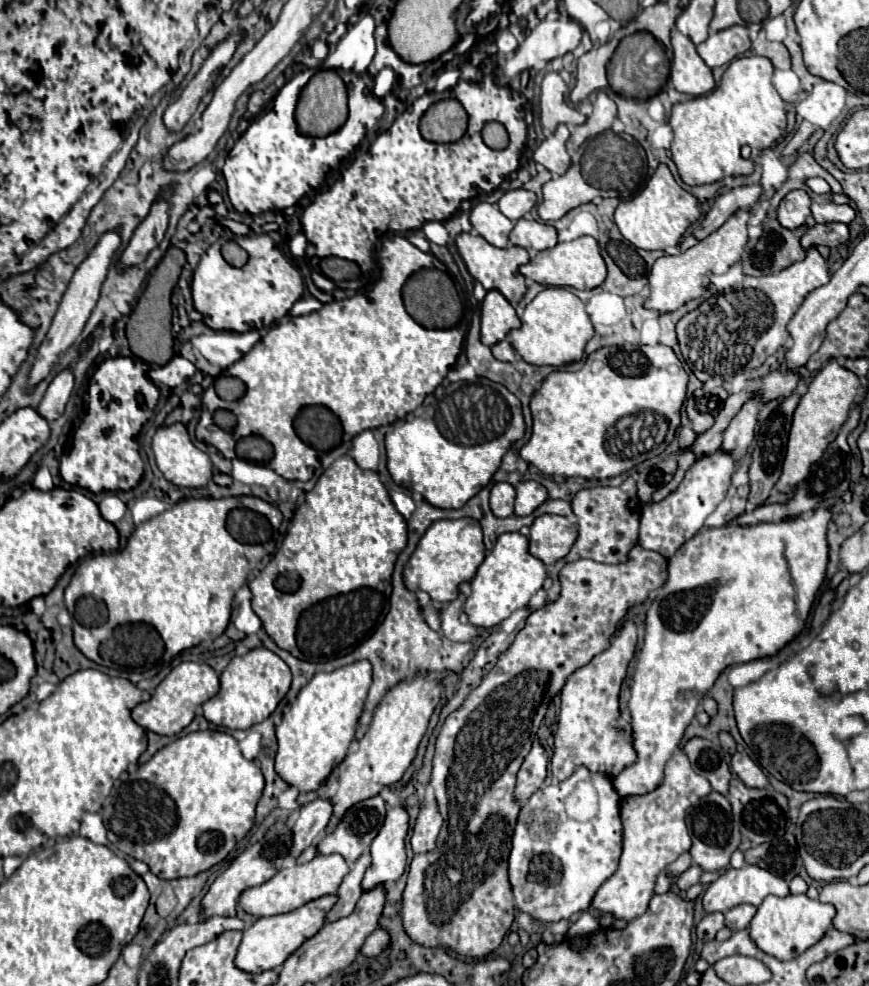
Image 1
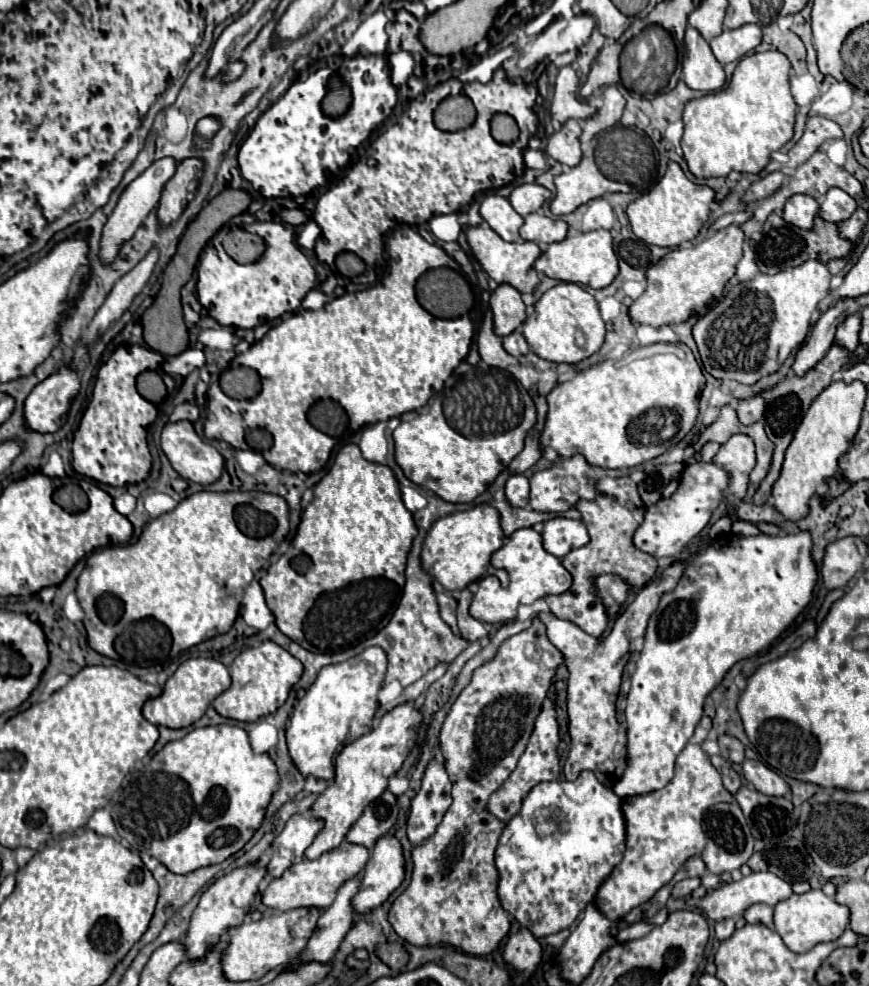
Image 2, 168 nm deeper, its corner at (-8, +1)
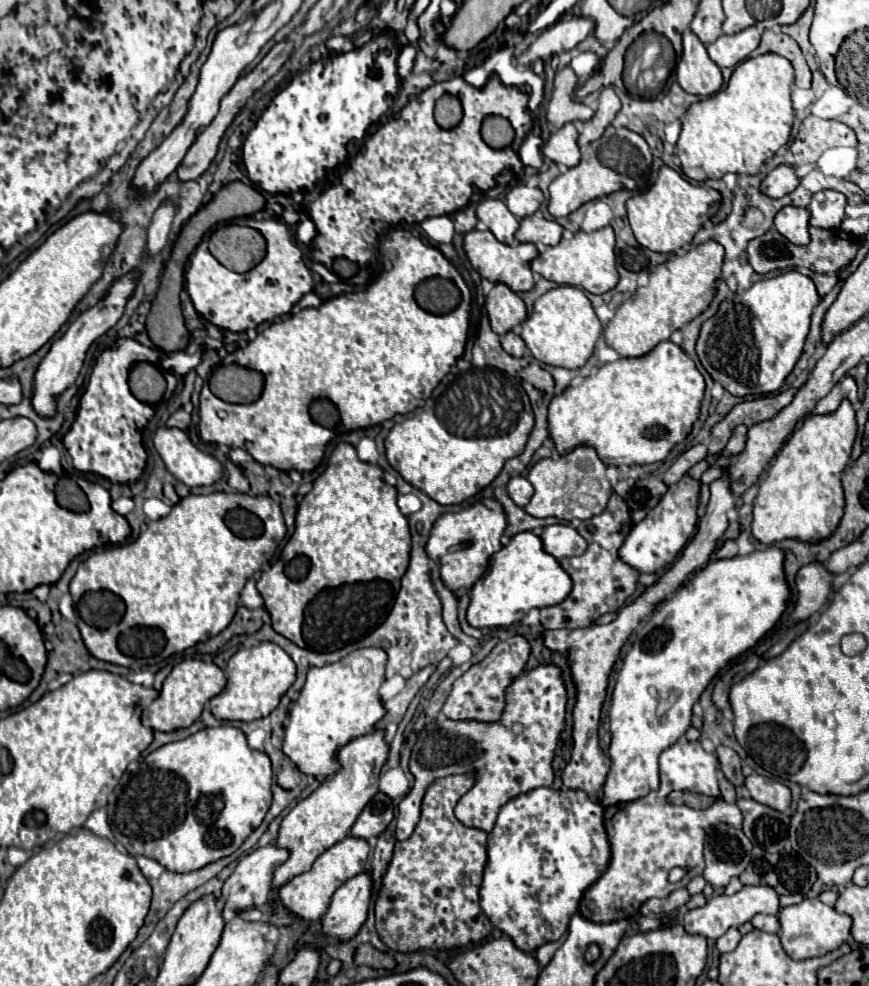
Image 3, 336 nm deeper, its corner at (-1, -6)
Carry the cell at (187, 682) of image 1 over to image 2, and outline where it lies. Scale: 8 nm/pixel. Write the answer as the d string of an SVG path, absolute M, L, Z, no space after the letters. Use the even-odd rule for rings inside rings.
M205 657L187 659L167 679L163 693L159 697L155 697L155 699L149 699L143 705L143 715L153 725L165 725L165 727L171 727L171 729L189 727L191 723L195 723L195 721L199 721L203 717L203 713L207 711L211 701L219 693L223 693L229 685L231 685L229 669L223 663L219 663L215 659L205 659Z

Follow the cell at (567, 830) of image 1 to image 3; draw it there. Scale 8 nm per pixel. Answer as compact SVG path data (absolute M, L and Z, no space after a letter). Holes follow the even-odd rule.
M536 788L536 790L530 790L528 794L516 796L512 802L508 802L508 806L504 806L504 810L500 810L494 830L488 834L488 862L484 868L484 882L480 886L480 906L482 906L484 914L490 918L490 922L496 928L500 928L504 934L508 934L520 950L534 952L538 946L558 940L568 930L568 922L570 922L572 914L578 910L578 902L580 902L582 894L586 892L588 886L592 886L606 872L608 864L610 864L610 842L608 842L608 834L604 828L604 808L598 802L592 802L588 798L588 794L584 794L584 790Z

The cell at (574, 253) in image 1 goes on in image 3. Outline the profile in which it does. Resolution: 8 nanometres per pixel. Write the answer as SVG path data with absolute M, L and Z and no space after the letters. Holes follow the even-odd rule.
M610 226L596 232L576 232L572 240L560 240L556 246L548 246L532 260L532 270L542 274L546 280L556 284L568 284L576 288L584 288L592 294L604 294L618 284L616 258L614 258L614 232Z

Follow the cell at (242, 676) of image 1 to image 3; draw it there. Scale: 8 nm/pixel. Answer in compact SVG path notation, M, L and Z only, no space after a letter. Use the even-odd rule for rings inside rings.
M260 642L258 646L238 650L226 666L226 688L210 700L210 710L216 718L228 722L252 722L268 716L278 704L286 690L296 680L296 664L292 658L272 642Z

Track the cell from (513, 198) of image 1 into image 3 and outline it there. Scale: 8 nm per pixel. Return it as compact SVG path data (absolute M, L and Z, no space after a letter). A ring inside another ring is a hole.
M518 184L508 192L506 206L516 218L524 218L524 216L534 214L540 208L542 200L544 200L544 196L542 196L540 188L530 188L526 184Z

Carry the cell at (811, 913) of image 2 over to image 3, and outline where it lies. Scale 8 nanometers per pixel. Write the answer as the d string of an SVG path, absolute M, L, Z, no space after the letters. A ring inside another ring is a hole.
M806 898L796 906L786 906L778 912L780 942L792 960L806 960L824 956L844 944L850 936L852 920L846 914L838 914L834 908L822 904L818 898Z

